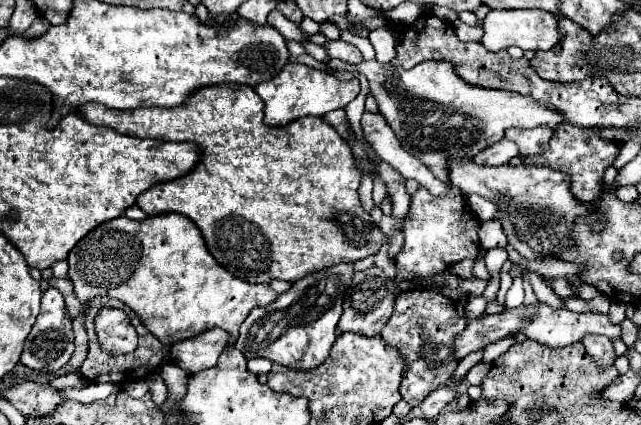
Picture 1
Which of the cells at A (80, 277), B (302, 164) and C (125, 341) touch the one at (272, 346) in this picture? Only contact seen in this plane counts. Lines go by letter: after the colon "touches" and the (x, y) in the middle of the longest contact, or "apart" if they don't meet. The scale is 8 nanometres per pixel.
A: touches (249, 313)
B: touches (322, 268)
C: apart

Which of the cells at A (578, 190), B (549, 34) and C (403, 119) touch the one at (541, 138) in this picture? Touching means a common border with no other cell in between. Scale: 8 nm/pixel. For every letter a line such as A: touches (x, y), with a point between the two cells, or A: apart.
A: touches (542, 150)
B: apart
C: touches (527, 128)

